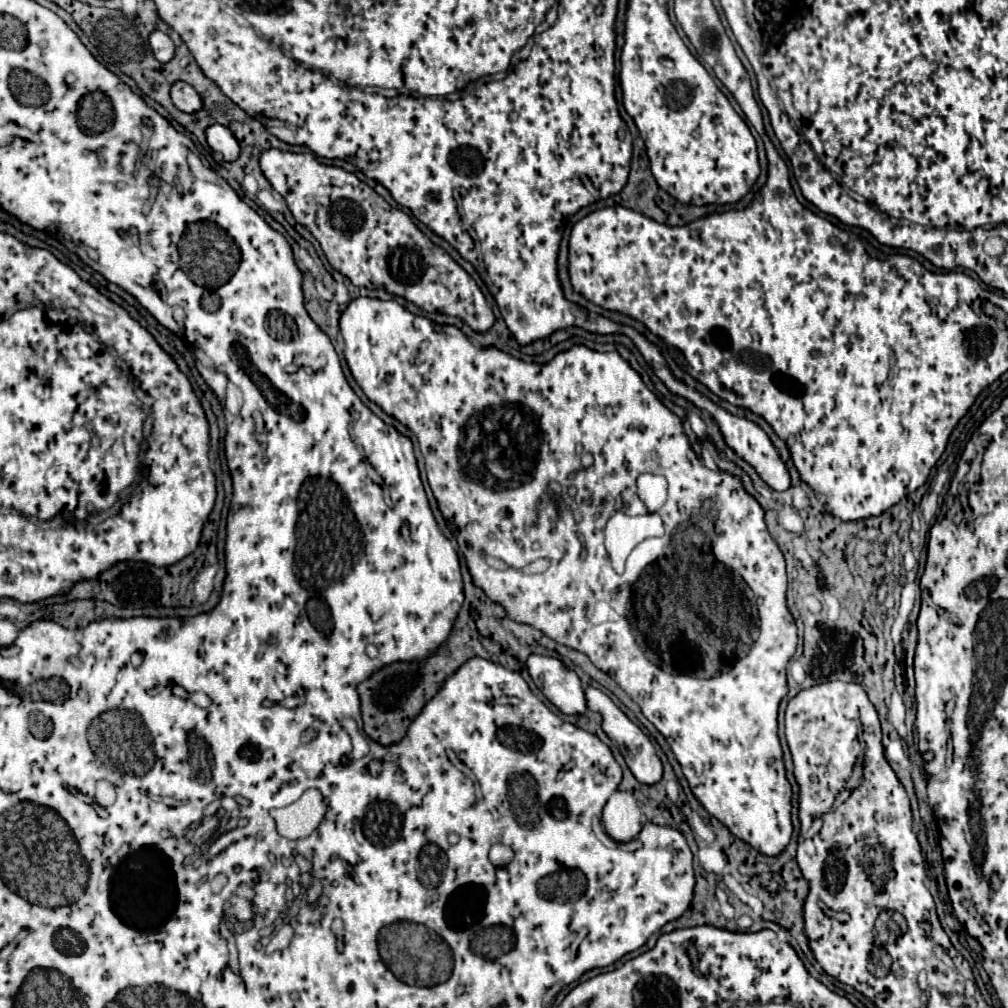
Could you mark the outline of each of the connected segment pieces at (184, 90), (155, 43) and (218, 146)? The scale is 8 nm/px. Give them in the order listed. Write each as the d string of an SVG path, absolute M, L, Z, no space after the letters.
M178 81L172 85L172 101L174 105L184 113L196 113L202 109L202 97L196 93L196 89L184 81Z
M154 31L154 33L150 35L150 47L152 47L152 51L154 51L154 57L156 57L158 61L162 61L162 63L168 63L168 61L174 57L174 43L172 43L172 39L170 39L166 33L162 33L162 31Z
M224 125L208 127L206 139L208 139L208 145L212 147L212 151L220 153L224 157L224 161L236 161L238 159L240 145L228 127L224 127Z

